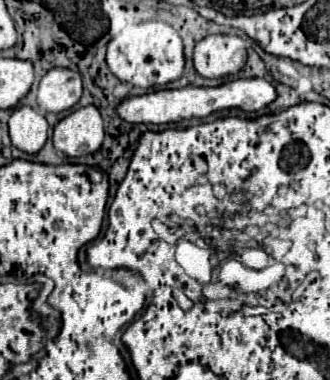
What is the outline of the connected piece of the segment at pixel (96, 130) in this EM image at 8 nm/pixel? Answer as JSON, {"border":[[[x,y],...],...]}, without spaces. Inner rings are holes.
{"border":[[[95,105],[81,107],[63,117],[53,129],[55,149],[69,157],[81,157],[95,153],[103,143],[103,119]]]}

